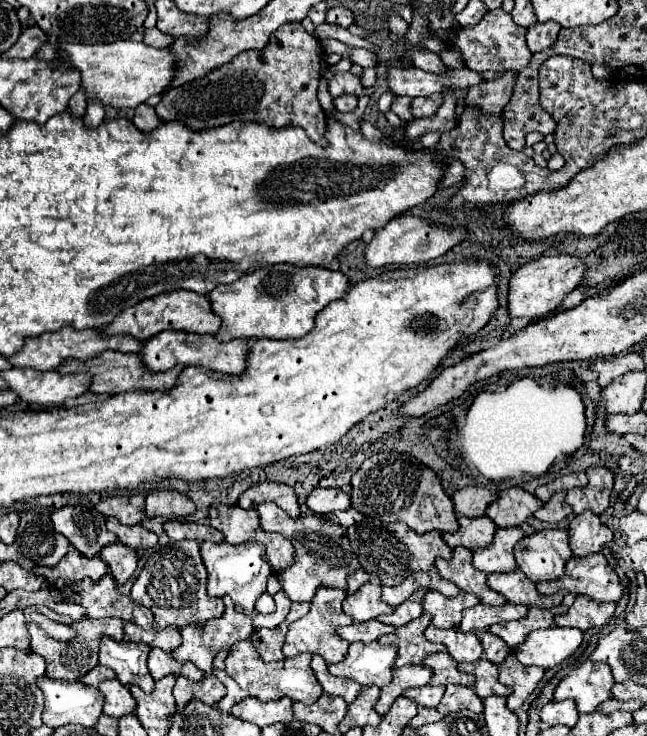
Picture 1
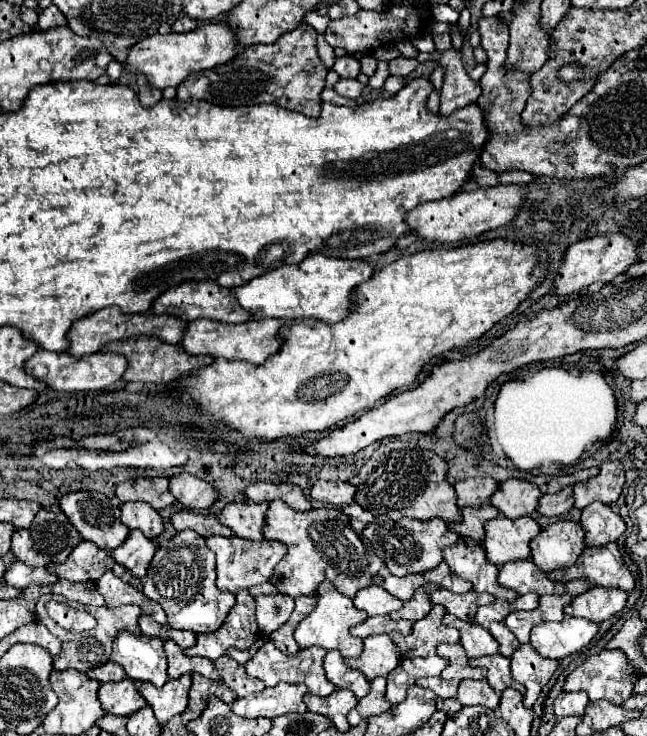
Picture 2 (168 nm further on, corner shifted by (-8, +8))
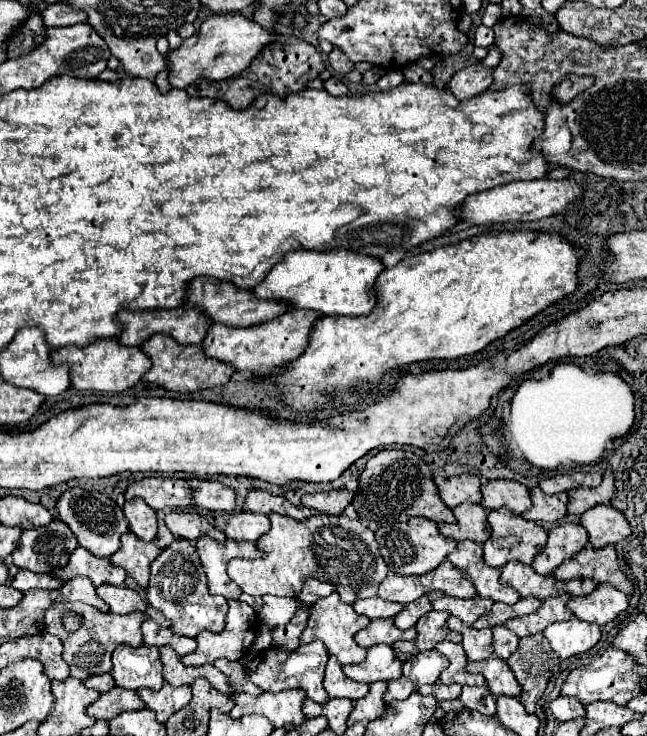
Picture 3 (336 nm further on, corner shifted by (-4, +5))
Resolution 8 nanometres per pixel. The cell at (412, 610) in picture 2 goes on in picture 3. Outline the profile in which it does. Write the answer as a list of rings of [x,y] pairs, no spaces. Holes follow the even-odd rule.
[[[423,595],[423,597],[419,597],[417,601],[405,605],[403,611],[395,615],[395,619],[393,619],[393,621],[395,621],[395,627],[401,629],[401,631],[405,631],[405,629],[413,627],[413,625],[417,623],[417,619],[419,619],[421,615],[425,615],[427,611],[431,611],[431,601],[429,601],[427,595]]]

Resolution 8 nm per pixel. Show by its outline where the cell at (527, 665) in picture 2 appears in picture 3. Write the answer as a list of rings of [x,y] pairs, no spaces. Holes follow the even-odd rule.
[[[537,633],[523,637],[507,663],[523,689],[519,695],[521,705],[527,709],[527,713],[535,713],[535,705],[543,695],[549,677],[559,671],[557,655],[545,641],[543,633]]]

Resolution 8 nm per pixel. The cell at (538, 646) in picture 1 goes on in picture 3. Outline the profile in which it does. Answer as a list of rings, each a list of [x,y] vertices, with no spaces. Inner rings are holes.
[[[571,617],[567,623],[551,623],[543,631],[551,649],[559,659],[571,655],[581,655],[589,651],[601,637],[601,627],[595,623],[585,623],[577,617]]]

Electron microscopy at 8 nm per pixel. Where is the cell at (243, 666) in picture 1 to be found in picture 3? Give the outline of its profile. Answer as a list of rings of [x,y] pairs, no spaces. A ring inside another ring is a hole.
[[[313,641],[309,645],[299,645],[299,649],[287,653],[281,647],[271,647],[263,655],[255,657],[247,663],[247,677],[261,687],[263,691],[283,691],[283,689],[305,689],[307,697],[315,703],[327,703],[329,695],[323,689],[323,671],[327,665],[327,649],[321,641]]]

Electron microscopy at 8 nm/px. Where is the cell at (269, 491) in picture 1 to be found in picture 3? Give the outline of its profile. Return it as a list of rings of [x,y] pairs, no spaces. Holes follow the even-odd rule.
[[[253,489],[245,497],[245,509],[253,511],[253,513],[273,513],[275,511],[275,513],[293,517],[297,521],[305,519],[305,513],[301,511],[301,507],[295,507],[283,495],[271,495],[271,493],[265,493],[261,489]]]

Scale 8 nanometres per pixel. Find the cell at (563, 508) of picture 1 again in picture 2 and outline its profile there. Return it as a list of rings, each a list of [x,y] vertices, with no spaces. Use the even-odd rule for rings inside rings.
[[[565,486],[557,494],[543,494],[539,498],[537,512],[541,516],[561,516],[573,508],[573,486]]]

